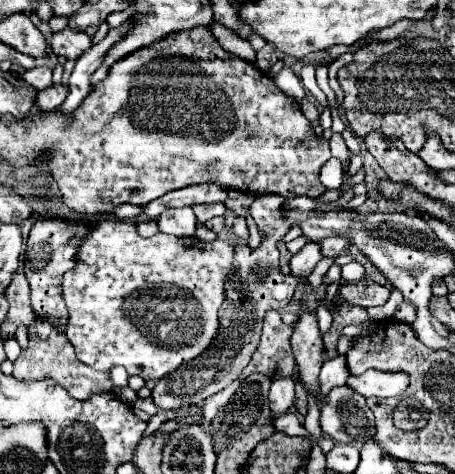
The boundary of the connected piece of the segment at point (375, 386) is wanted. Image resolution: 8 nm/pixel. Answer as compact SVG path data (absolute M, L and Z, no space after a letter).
M367 370L365 374L349 376L347 386L351 386L355 392L359 392L365 398L369 396L391 398L391 396L401 396L405 392L405 386L409 386L409 374Z

